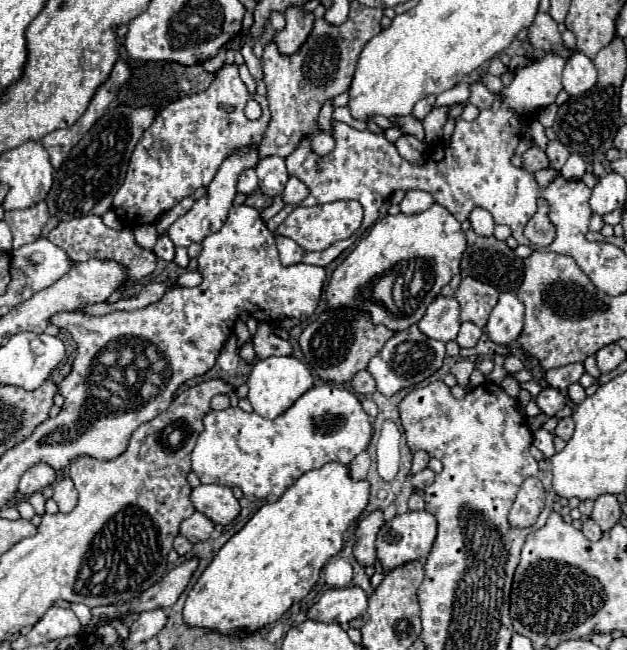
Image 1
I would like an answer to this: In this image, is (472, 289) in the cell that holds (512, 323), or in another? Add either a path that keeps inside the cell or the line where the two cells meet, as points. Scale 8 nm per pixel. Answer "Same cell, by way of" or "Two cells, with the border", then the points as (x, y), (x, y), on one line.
Two cells, with the border (484, 330), (488, 323), (490, 312), (498, 303), (501, 293)

